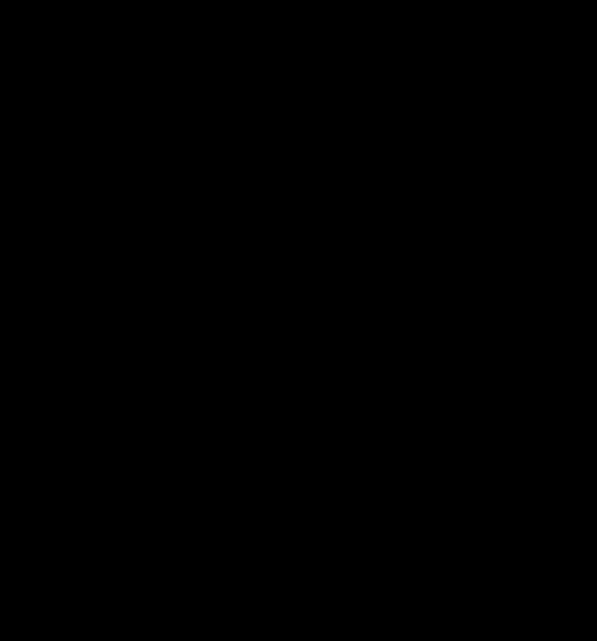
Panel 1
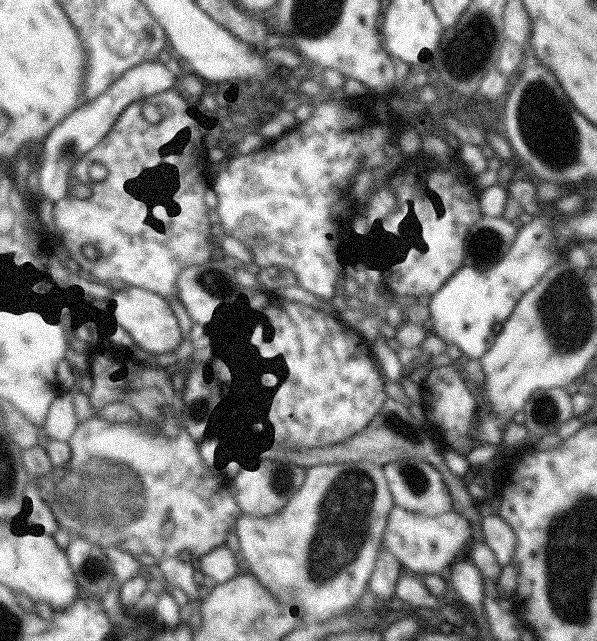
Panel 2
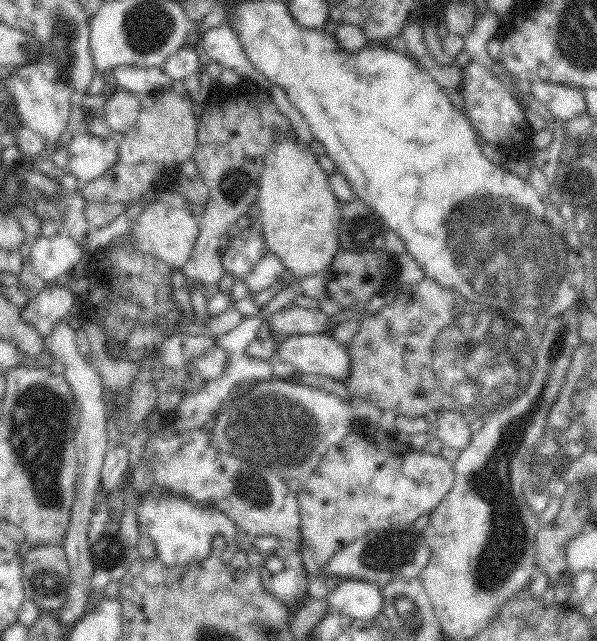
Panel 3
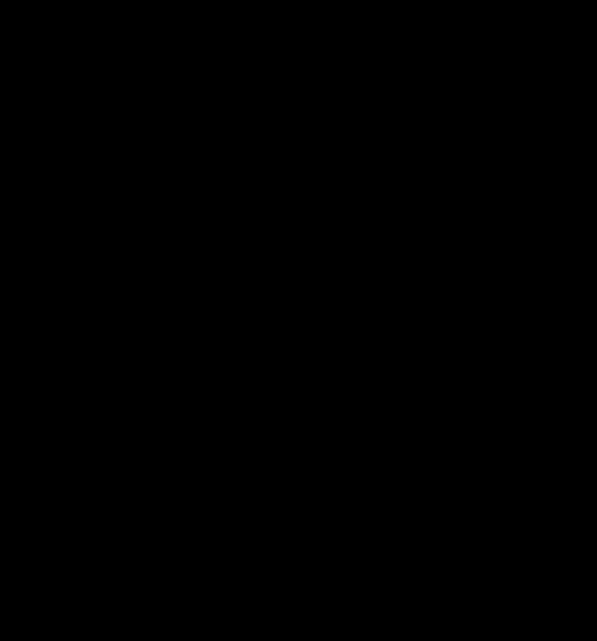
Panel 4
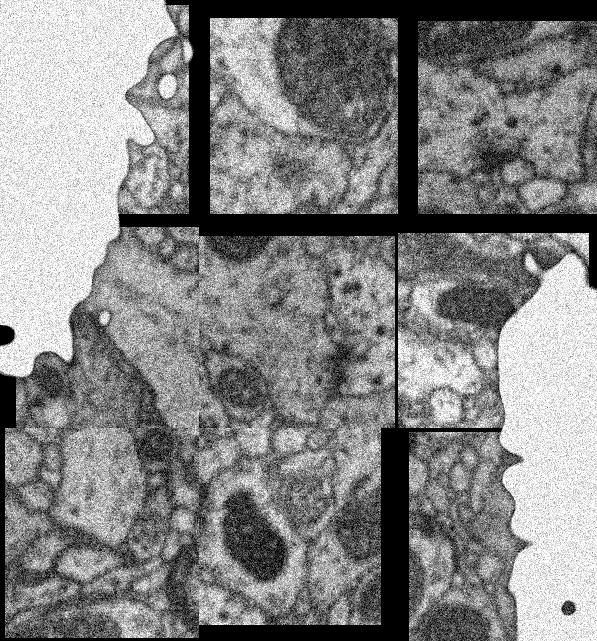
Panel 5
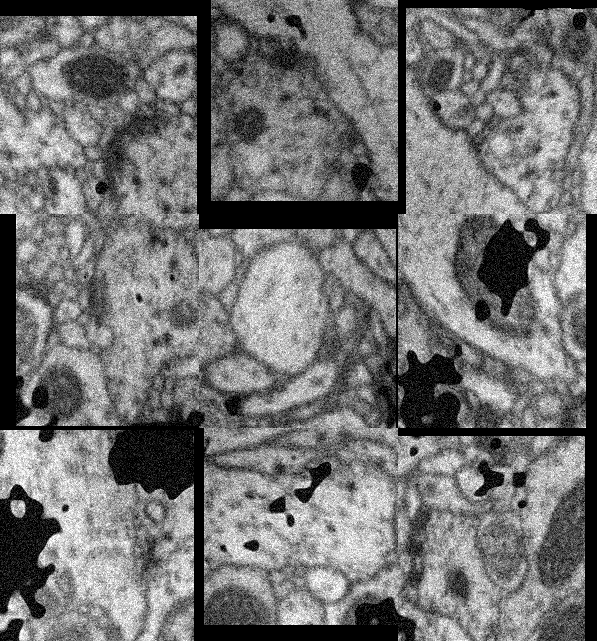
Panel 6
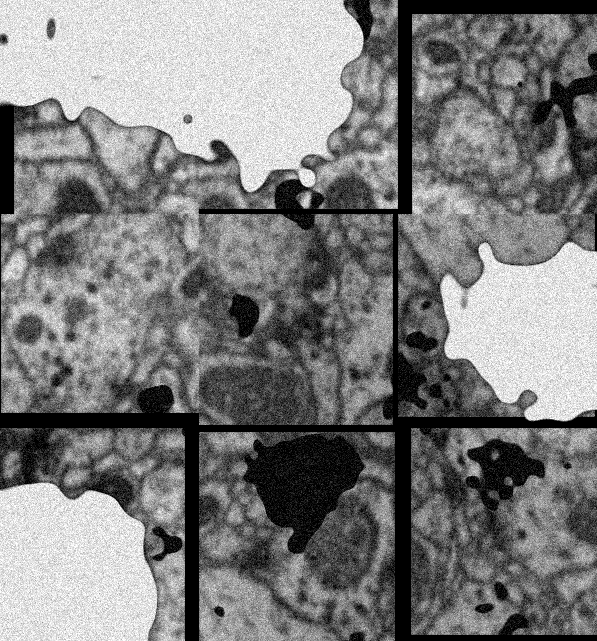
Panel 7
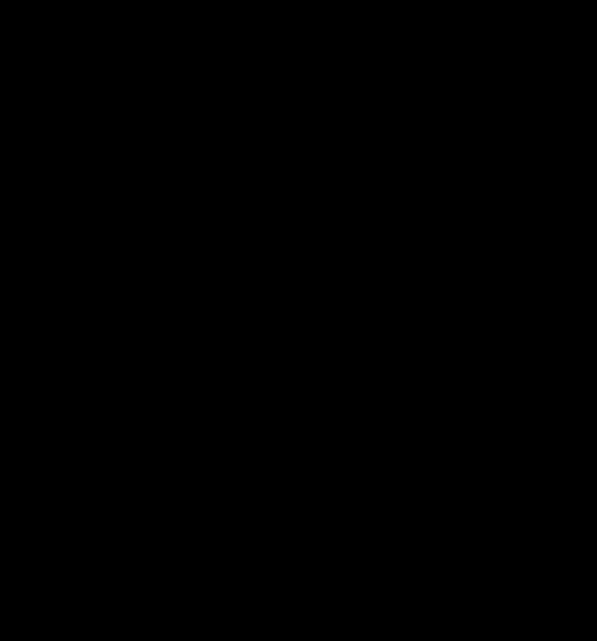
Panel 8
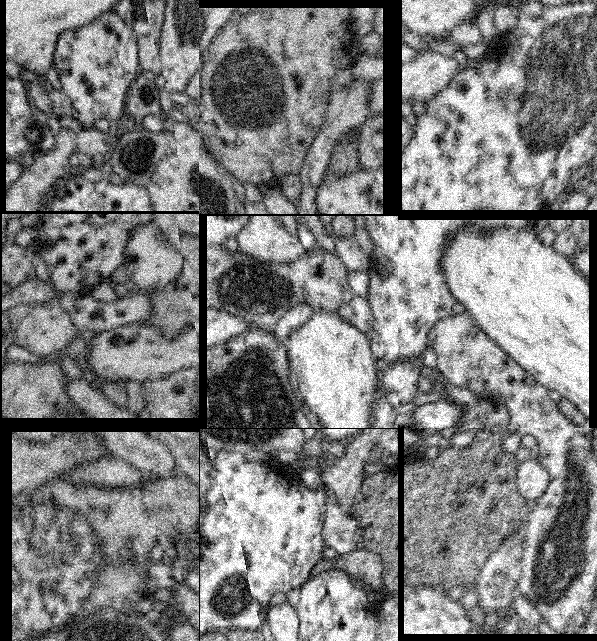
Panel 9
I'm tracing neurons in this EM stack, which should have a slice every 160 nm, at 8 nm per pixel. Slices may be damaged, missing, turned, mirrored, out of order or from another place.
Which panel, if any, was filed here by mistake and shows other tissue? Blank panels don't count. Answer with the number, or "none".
2

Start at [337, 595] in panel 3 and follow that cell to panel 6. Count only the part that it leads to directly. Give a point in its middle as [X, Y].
[327, 586]

